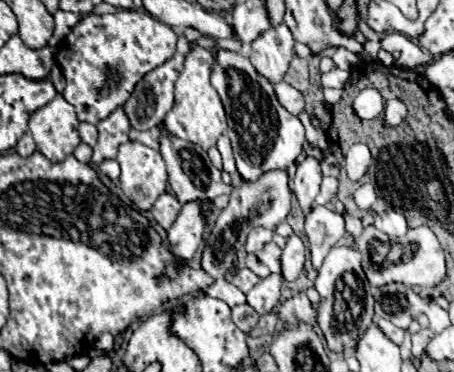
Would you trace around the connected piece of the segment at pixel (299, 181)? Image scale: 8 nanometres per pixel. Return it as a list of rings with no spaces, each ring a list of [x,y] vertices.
[[[304,157],[298,163],[298,171],[294,175],[294,195],[298,197],[304,213],[308,213],[308,209],[312,209],[314,199],[320,189],[320,181],[322,181],[320,161],[314,157]]]

